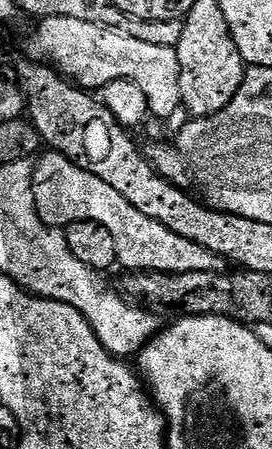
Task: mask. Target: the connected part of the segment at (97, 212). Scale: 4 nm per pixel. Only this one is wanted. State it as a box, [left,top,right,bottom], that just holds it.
[31,151,221,273]

